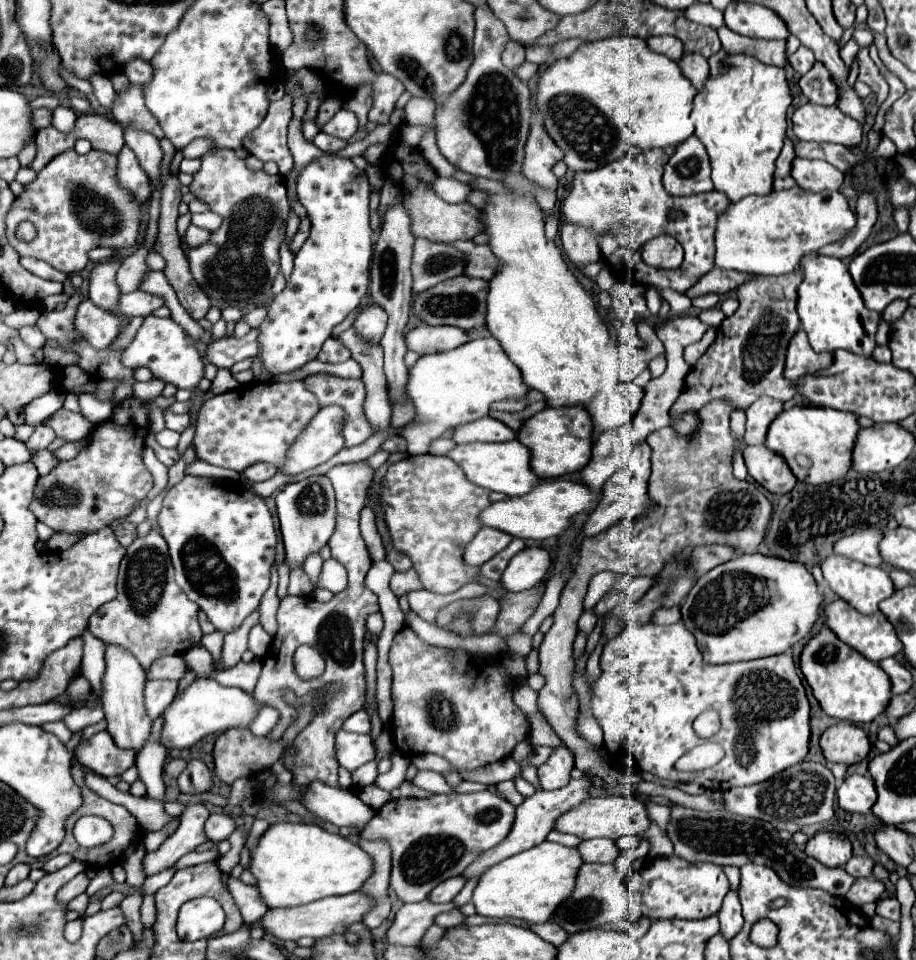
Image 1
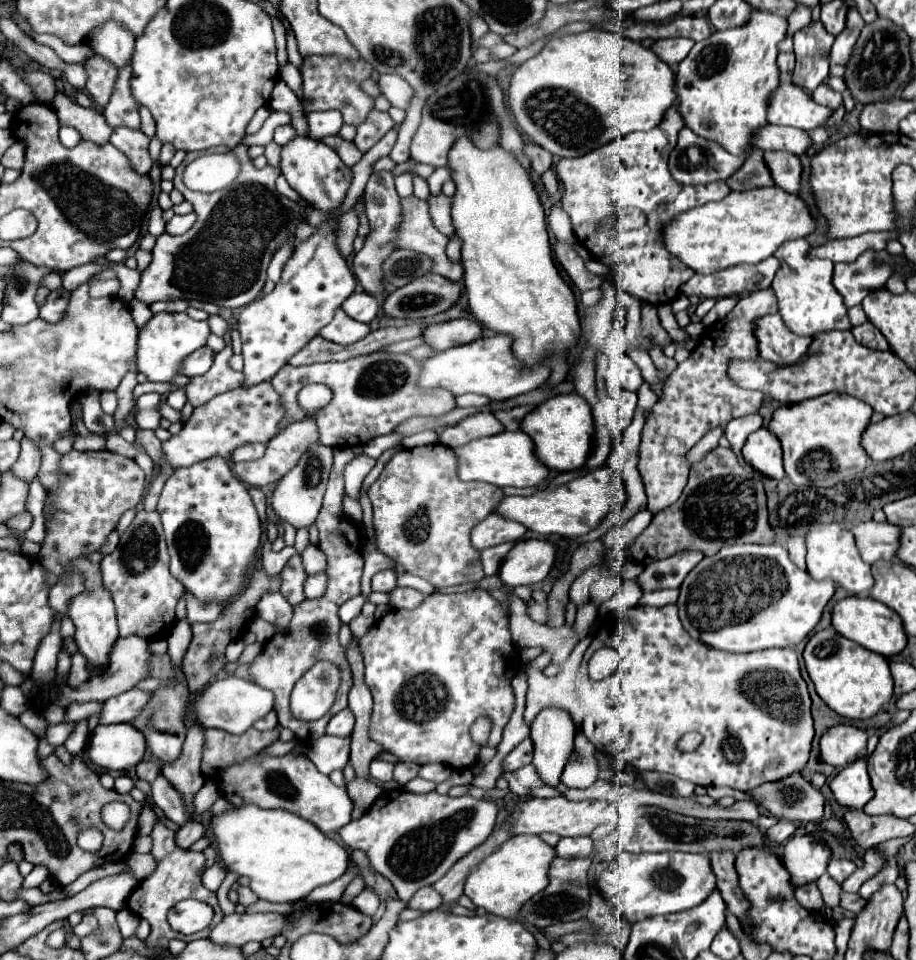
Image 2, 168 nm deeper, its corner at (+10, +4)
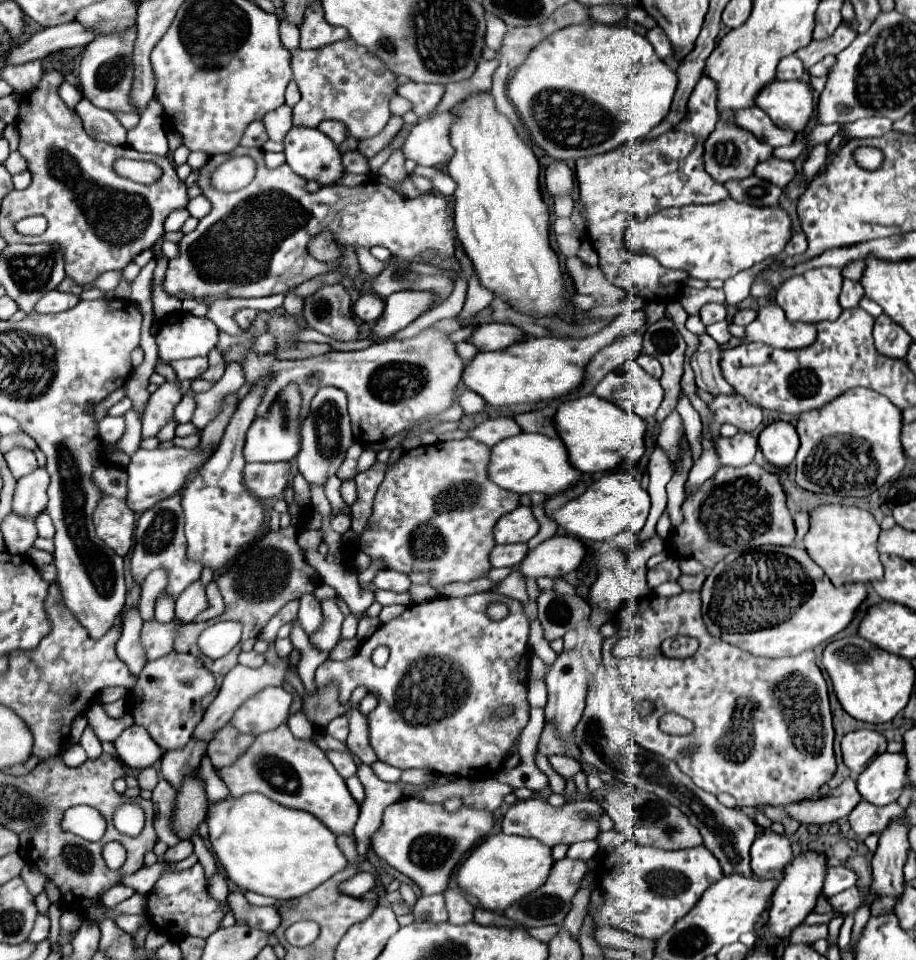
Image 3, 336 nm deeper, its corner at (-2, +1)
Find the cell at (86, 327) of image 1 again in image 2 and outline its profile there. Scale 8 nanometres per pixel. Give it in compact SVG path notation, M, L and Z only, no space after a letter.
M59 288L59 290L53 290L49 296L47 296L47 302L39 308L39 316L43 320L49 320L51 324L55 322L61 322L67 314L67 304L69 304L69 292Z

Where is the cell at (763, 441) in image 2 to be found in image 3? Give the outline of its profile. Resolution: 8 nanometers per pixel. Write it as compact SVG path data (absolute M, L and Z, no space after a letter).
M775 421L759 433L759 447L765 459L777 467L789 467L799 449L799 435L793 423Z

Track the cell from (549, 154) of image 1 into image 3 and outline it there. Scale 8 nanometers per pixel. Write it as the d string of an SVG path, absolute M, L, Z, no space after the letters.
M561 161L551 163L545 169L545 189L551 197L571 195L573 193L573 171Z

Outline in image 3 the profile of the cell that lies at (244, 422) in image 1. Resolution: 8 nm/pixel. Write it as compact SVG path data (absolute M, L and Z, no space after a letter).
M161 447L161 449L137 449L137 453L131 457L129 467L125 469L129 479L127 479L127 507L135 513L143 513L155 503L179 493L187 473L195 467L199 467L207 455L211 455L213 449L201 453L199 449L181 449L181 447Z

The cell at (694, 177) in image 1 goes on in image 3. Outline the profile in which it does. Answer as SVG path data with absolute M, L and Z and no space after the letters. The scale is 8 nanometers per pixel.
M721 119L715 131L705 141L705 169L709 169L709 175L719 183L725 183L729 179L745 179L753 175L753 169L757 167L757 163L769 159L771 153L773 153L771 145L755 139L755 135L745 131L743 127Z

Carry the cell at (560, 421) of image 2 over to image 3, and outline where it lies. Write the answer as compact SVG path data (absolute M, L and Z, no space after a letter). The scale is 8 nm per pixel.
M583 395L577 399L563 401L555 415L555 427L559 431L561 441L569 451L569 461L583 473L603 473L621 463L621 447L623 461L639 463L645 453L645 429L647 421L637 417L637 413L625 411L615 403L599 399L597 395Z

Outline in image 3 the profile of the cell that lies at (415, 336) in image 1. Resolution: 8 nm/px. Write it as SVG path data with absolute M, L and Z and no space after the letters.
M485 323L473 331L473 335L469 337L469 343L473 343L479 351L499 351L523 339L525 339L525 331L517 325Z

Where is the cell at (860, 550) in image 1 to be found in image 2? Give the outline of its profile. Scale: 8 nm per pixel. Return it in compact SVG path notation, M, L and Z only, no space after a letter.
M869 520L853 526L851 532L855 536L855 544L861 552L861 558L867 564L875 564L877 560L891 560L895 556L897 536L899 536L897 526L889 522L877 524Z

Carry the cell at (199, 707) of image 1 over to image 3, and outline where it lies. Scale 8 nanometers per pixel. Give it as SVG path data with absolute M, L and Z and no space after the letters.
M267 687L255 697L247 699L233 715L231 723L241 733L261 735L287 723L293 695L283 687Z

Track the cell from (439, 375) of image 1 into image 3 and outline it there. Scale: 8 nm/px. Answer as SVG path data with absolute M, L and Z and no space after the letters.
M635 311L631 317L619 315L603 331L583 339L569 337L529 337L521 343L515 343L507 349L493 353L479 353L463 369L463 385L479 393L493 407L511 407L511 405L535 405L547 403L559 397L565 397L577 391L585 379L585 367L595 357L597 351L613 343L615 337L645 327L647 315Z

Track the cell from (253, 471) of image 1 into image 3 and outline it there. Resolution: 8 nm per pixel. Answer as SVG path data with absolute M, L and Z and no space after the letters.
M289 383L271 403L269 411L263 417L255 417L255 421L251 423L245 443L245 461L247 463L291 461L301 447L299 419L301 419L301 391L295 383Z

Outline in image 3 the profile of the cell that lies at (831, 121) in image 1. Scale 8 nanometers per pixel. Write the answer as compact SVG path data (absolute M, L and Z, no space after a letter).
M803 81L769 83L757 93L755 105L763 109L773 123L795 133L803 131L815 115L811 87Z

